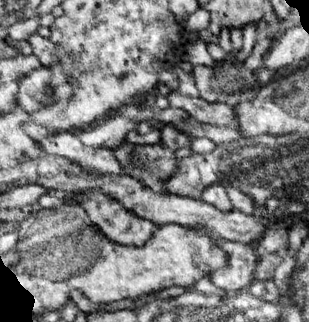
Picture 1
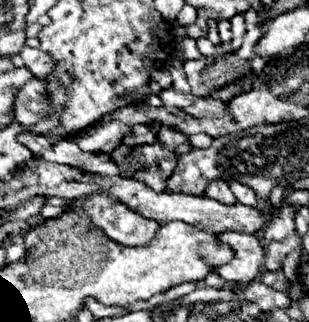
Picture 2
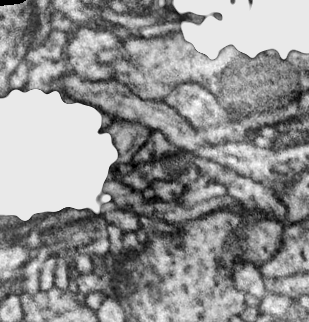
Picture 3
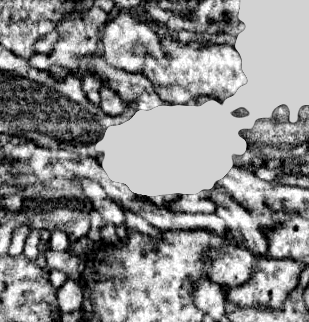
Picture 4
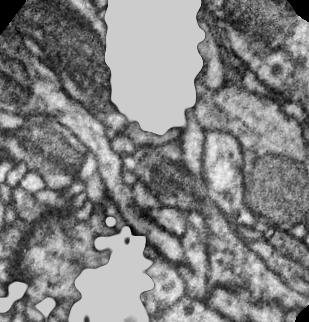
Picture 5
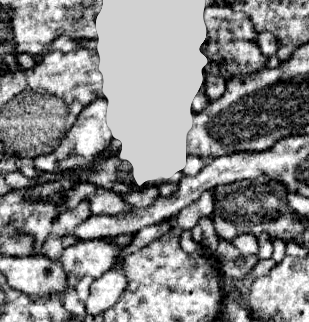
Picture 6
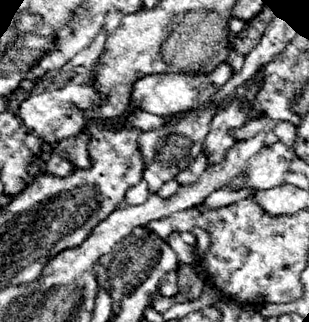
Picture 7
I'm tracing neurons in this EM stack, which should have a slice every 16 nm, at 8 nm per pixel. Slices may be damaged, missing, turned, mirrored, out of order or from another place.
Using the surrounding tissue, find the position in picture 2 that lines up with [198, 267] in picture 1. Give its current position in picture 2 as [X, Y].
[207, 262]

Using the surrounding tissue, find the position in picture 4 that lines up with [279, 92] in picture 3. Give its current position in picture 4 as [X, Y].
[294, 130]

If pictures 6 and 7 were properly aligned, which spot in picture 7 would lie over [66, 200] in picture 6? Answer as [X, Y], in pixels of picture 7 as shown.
[238, 113]

